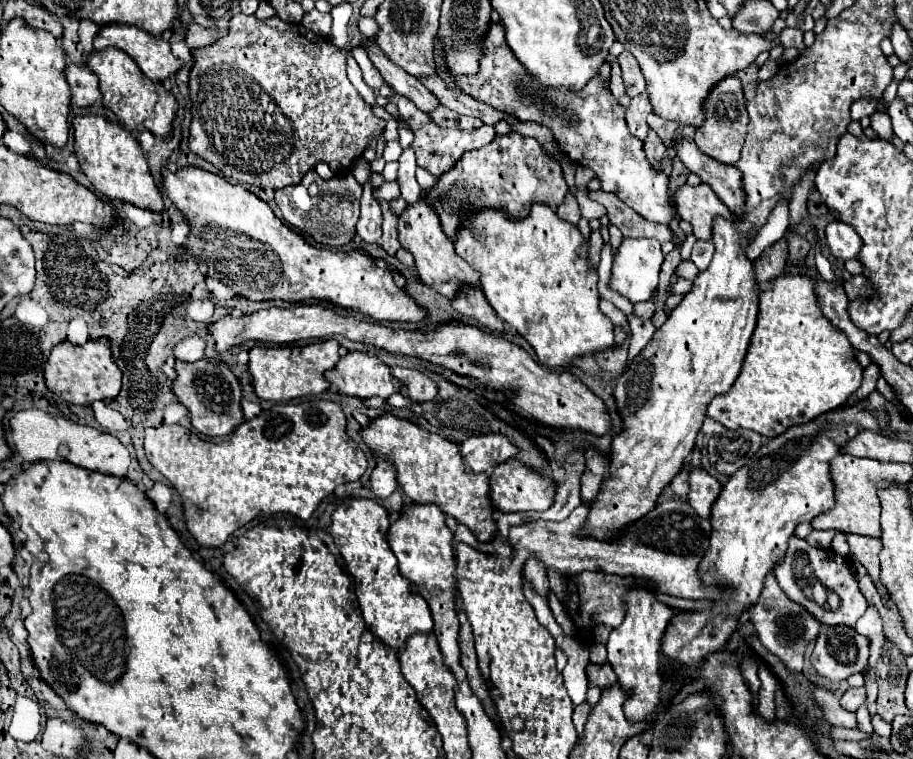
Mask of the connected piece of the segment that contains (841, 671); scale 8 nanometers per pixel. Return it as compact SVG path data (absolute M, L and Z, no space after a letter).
M825 625L811 655L815 671L829 681L843 681L853 673L861 673L867 659L869 639L847 625Z

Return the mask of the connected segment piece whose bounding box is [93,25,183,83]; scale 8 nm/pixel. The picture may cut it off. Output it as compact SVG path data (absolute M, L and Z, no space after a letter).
M127 25L103 27L93 47L97 51L105 47L117 47L125 51L127 55L135 59L135 63L151 81L159 81L159 83L175 75L183 67L183 61L173 55L169 41L161 37L153 37L147 31L135 29L131 25L129 27Z

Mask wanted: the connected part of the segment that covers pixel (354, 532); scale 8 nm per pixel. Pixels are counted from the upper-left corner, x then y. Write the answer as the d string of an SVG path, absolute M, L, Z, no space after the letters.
M347 499L343 501L331 515L331 527L329 533L345 561L347 571L353 575L355 579L355 593L359 597L359 605L361 605L361 613L363 619L367 623L367 627L373 631L373 635L377 635L385 645L389 645L391 649L401 649L407 639L415 633L431 633L433 631L433 619L431 619L431 611L427 601L417 593L415 585L405 579L399 573L399 563L395 553L389 547L389 513L375 501L371 499Z

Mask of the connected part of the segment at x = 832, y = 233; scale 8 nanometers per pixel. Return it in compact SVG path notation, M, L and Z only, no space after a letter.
M835 221L835 223L827 225L825 235L827 235L827 243L829 243L829 249L835 259L849 261L849 259L859 257L863 241L853 227L849 227L841 221Z

